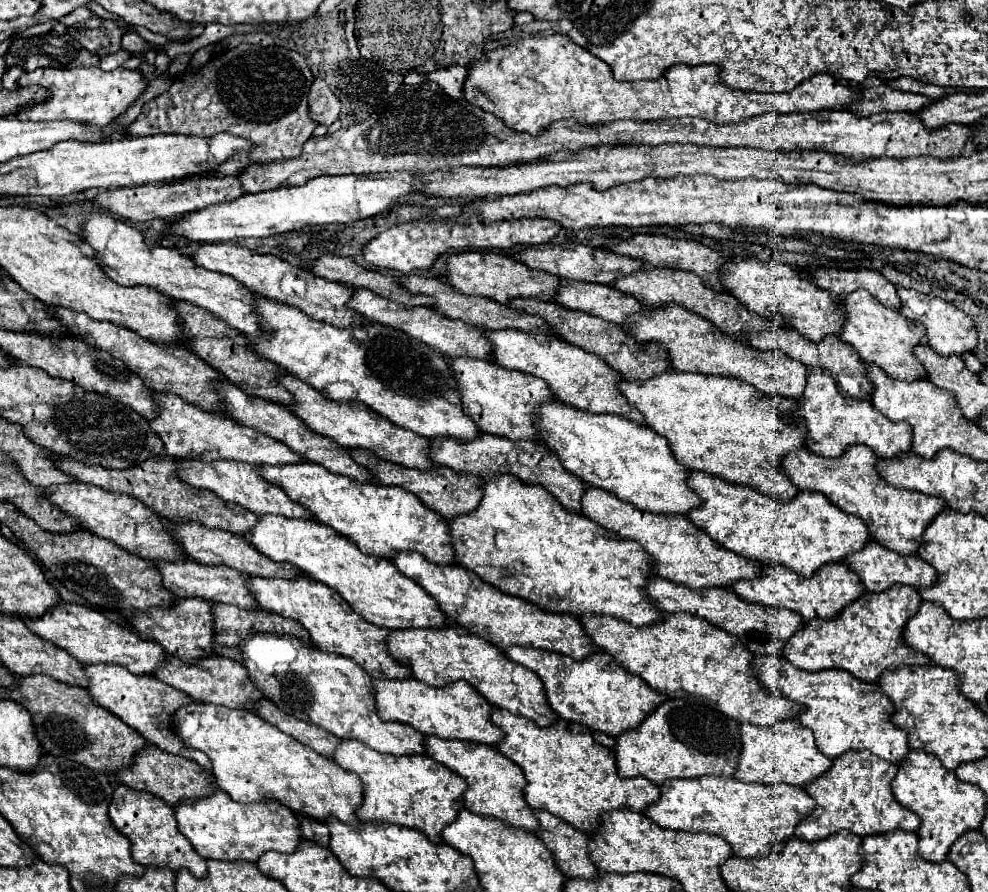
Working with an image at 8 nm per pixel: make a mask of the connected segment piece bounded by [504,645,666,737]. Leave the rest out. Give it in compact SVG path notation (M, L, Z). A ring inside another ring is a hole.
M512 645L504 651L504 655L540 677L548 703L560 717L574 723L584 723L592 731L602 731L612 737L628 727L640 725L654 711L654 707L666 699L666 695L652 691L640 677L618 667L608 653L594 653L582 661L576 661L568 655Z

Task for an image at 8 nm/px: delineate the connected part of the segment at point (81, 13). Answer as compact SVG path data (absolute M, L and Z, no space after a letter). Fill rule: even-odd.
M76 9L76 11L72 11L70 15L66 15L66 17L62 17L60 21L64 23L64 25L80 25L80 23L86 23L86 19L90 19L92 17L92 11L90 9Z

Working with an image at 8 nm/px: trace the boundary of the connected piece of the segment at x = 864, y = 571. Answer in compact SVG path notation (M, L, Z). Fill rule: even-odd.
M874 541L866 543L864 549L860 549L856 553L850 553L846 557L846 567L850 571L856 571L856 575L860 577L862 585L868 591L884 591L884 589L892 587L894 583L912 585L912 587L928 587L928 585L932 585L936 581L936 571L932 571L932 567L928 563L924 563L920 557L916 557L916 555L900 555L896 551L880 547Z

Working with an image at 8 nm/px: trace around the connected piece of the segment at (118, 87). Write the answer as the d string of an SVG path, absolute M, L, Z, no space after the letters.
M46 67L28 71L20 77L18 85L42 85L52 91L52 99L48 103L28 107L20 111L20 119L34 119L34 121L50 121L50 119L80 119L82 123L96 123L96 125L108 125L118 115L122 115L146 89L146 77L140 71L118 67L110 73L102 71L100 67L80 67L80 69L58 69L58 67Z

